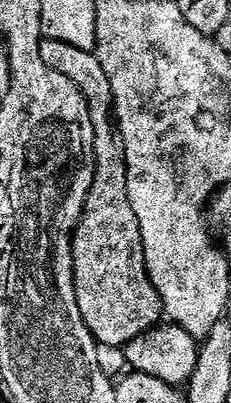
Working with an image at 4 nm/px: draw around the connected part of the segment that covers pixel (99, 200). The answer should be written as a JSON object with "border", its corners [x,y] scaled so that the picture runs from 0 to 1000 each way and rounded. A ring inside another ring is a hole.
{"border":[[[190,94],[173,104],[173,132],[182,154],[216,164],[216,174],[286,184],[303,203],[364,226],[390,303],[416,325],[416,439],[312,591],[312,658],[338,769],[390,829],[429,856],[515,866],[597,829],[671,814],[714,792],[714,782],[701,739],[641,687],[615,571],[580,531],[580,511],[563,511],[537,360],[515,335],[494,333],[494,241],[476,194],[459,194],[459,174],[442,174],[411,127],[338,124],[338,114],[316,109]]]}

